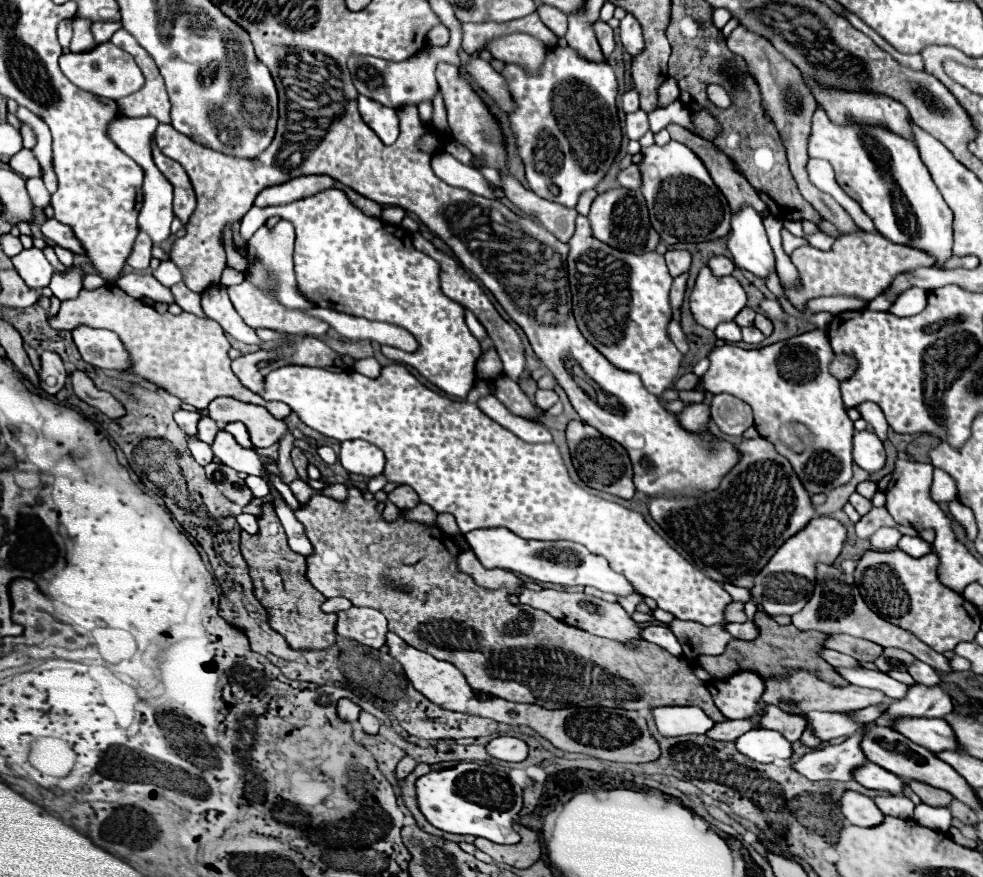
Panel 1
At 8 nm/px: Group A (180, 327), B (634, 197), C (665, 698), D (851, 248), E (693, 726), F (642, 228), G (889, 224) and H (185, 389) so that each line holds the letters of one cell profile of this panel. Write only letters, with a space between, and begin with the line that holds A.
A H
B F
C
D
E
G

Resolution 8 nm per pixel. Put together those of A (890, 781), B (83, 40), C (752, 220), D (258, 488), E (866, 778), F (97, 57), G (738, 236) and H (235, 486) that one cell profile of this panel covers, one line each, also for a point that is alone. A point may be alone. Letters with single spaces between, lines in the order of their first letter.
A E
B
C G
D
F
H

